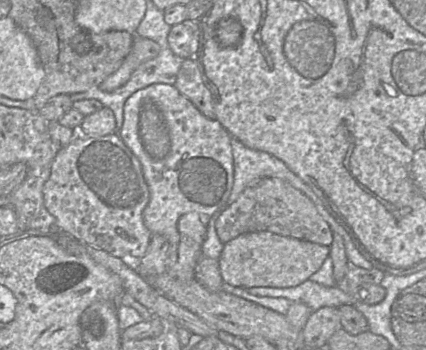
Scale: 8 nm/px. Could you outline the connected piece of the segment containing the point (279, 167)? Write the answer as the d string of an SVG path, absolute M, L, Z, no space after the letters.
M234 137L231 138L231 147L234 182L228 205L237 200L245 188L253 186L259 180L267 177L279 178L306 194L314 202L318 212L327 224L341 236L344 235L344 229L327 212L311 187L292 172L282 160L267 152L251 149Z

